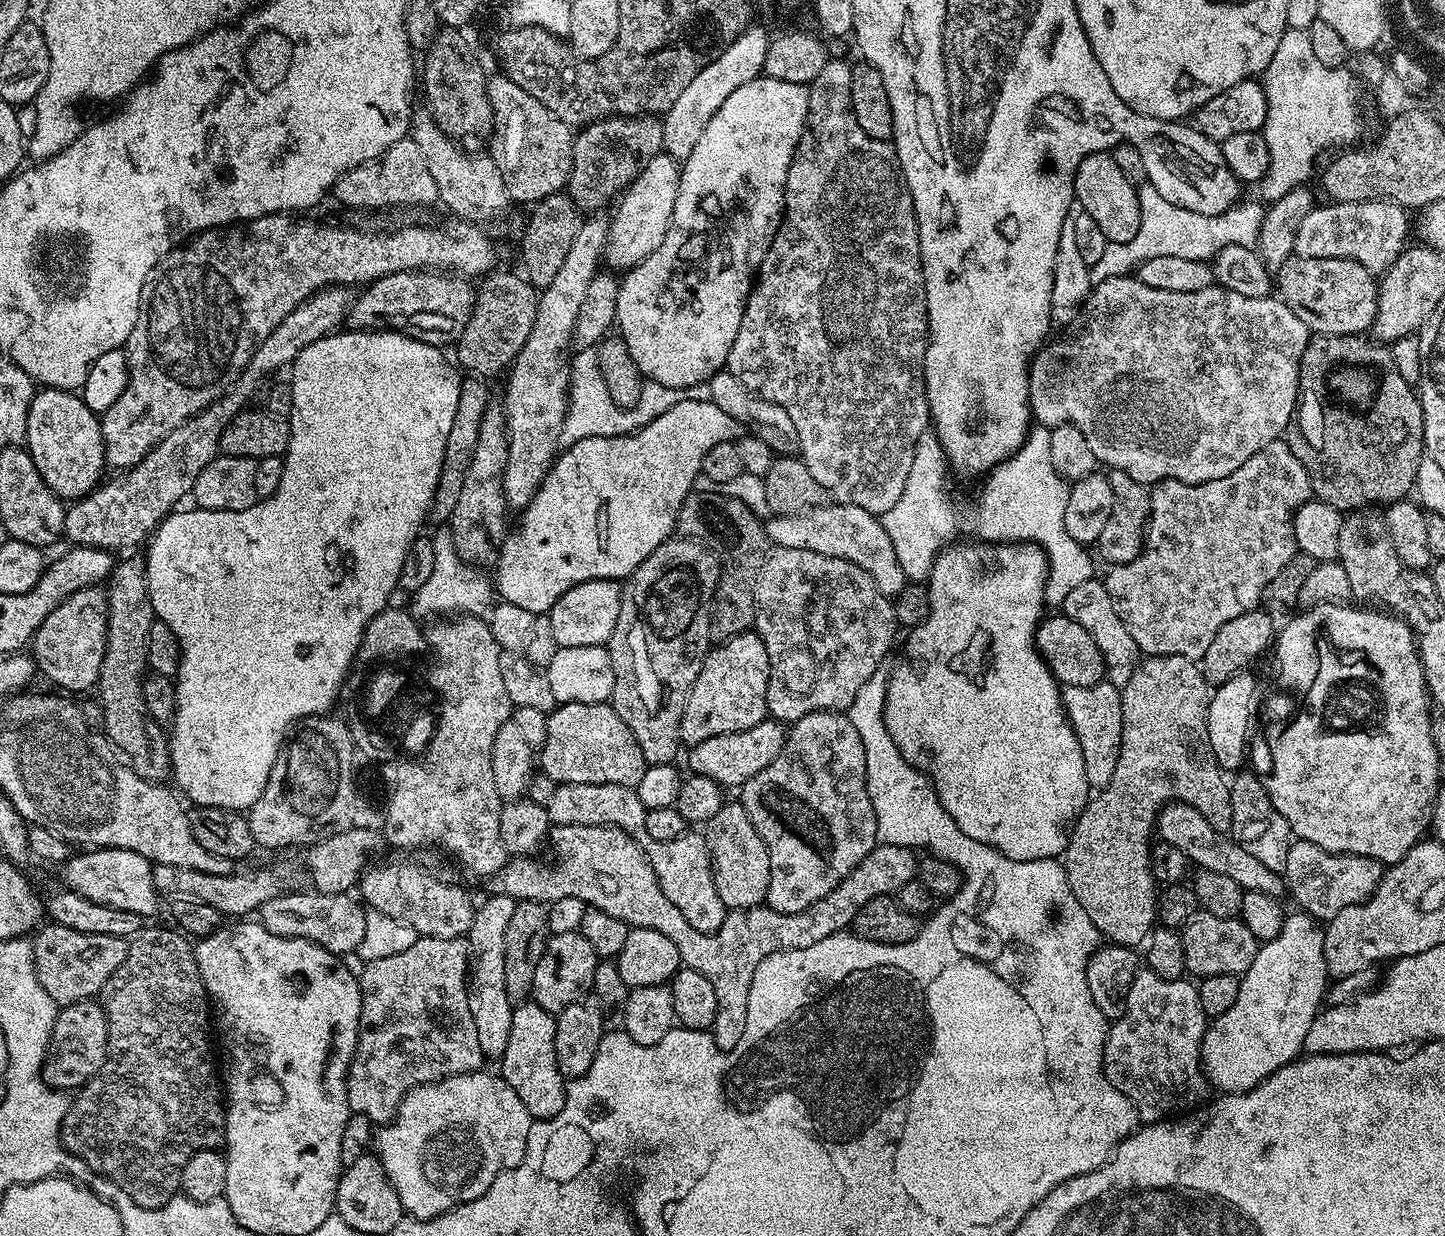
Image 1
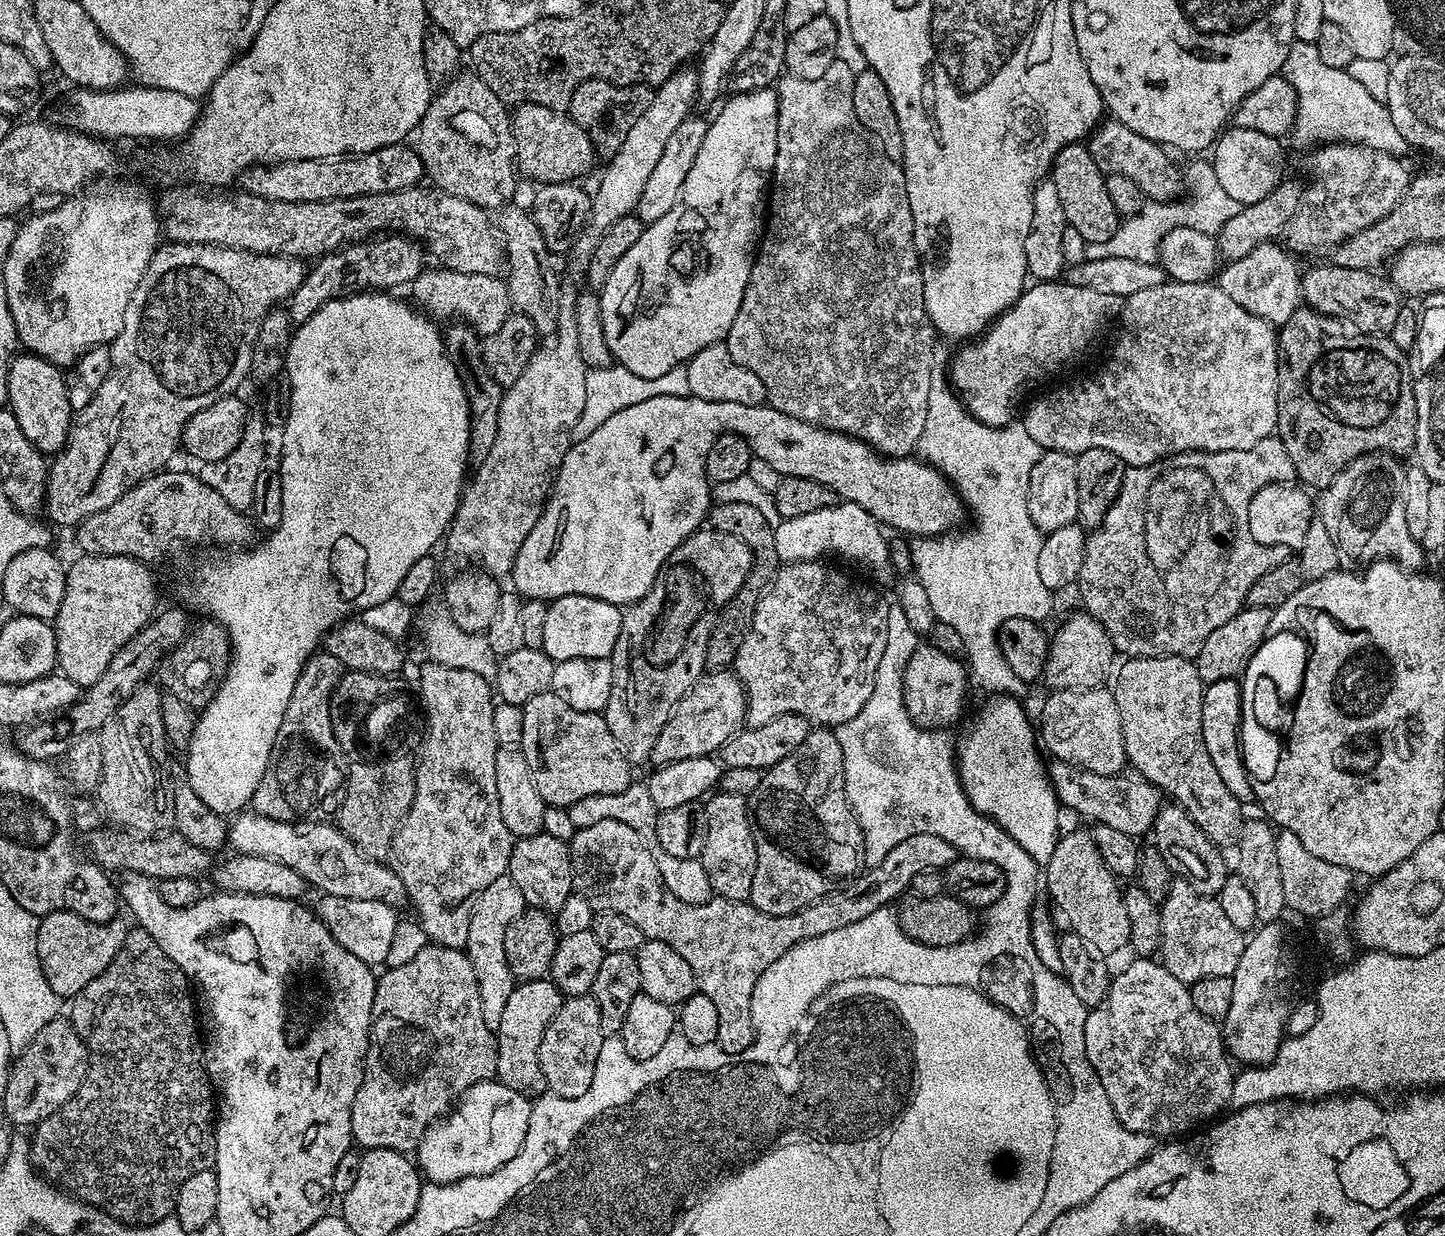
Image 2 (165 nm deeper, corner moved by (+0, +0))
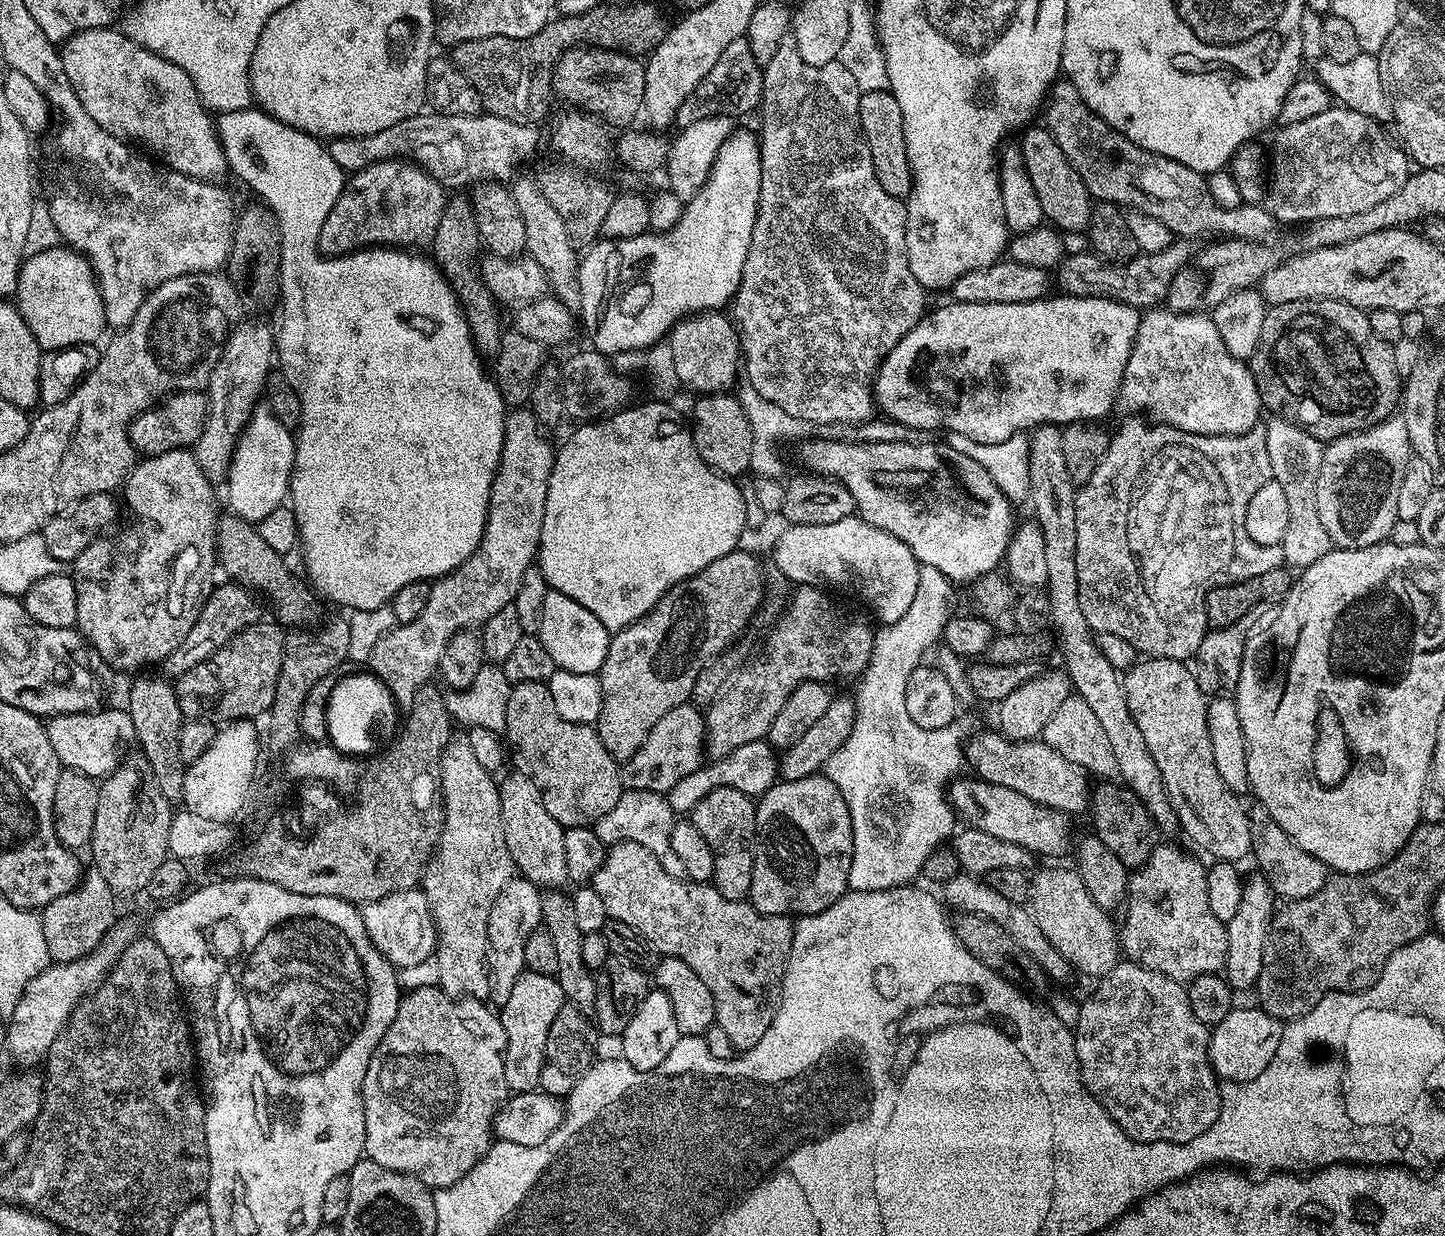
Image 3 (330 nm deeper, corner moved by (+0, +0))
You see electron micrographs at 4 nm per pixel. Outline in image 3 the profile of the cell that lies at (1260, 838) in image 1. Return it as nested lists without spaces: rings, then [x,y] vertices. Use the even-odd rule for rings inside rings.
[[[1259,874],[1250,875],[1245,879],[1242,890],[1242,903],[1234,918],[1226,922],[1228,942],[1226,944],[1226,958],[1223,971],[1226,973],[1228,985],[1234,990],[1240,988],[1255,989],[1256,980],[1264,965],[1264,951],[1268,945],[1268,931],[1272,925],[1272,913],[1278,907],[1277,897],[1274,895],[1268,879]]]

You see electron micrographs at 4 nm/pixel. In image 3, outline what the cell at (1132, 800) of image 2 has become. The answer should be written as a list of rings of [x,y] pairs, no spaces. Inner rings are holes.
[[[991,730],[992,732],[980,732],[971,736],[965,741],[964,744],[964,755],[965,761],[970,768],[974,768],[975,772],[973,772],[979,779],[984,779],[986,781],[994,782],[995,785],[1002,785],[1011,788],[1012,790],[1016,790],[1020,794],[1024,794],[1024,796],[1030,798],[1032,801],[1036,801],[1039,804],[1046,805],[1048,808],[1058,809],[1060,812],[1066,812],[1069,815],[1075,816],[1076,813],[1084,811],[1084,813],[1089,809],[1090,806],[1090,795],[1092,792],[1092,778],[1090,773],[1084,766],[1080,766],[1076,762],[1071,762],[1070,759],[1064,758],[1062,754],[1058,754],[1056,750],[1050,747],[1049,744],[1045,743],[1041,739],[1034,740],[1022,740],[1022,741],[1013,741],[1005,738],[1003,735],[999,733],[999,731]]]

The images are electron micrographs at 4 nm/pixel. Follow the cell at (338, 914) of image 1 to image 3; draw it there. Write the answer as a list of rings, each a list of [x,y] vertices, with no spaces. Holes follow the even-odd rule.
[[[419,887],[407,888],[386,898],[363,905],[362,915],[370,942],[389,960],[393,968],[417,965],[431,957],[436,950],[436,927],[426,902],[426,894]]]

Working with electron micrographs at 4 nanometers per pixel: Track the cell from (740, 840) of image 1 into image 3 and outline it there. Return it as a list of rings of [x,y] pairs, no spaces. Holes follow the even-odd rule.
[[[716,788],[694,806],[690,819],[694,826],[698,826],[698,830],[702,830],[702,838],[706,838],[710,845],[710,854],[714,854],[714,874],[710,881],[712,887],[722,894],[722,898],[747,901],[754,870],[754,841],[757,839],[753,797],[734,788]]]

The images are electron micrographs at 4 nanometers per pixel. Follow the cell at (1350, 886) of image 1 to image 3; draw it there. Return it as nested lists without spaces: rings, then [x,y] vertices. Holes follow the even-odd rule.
[[[1259,802],[1253,803],[1253,808],[1247,809],[1248,821],[1250,822],[1250,834],[1252,835],[1251,855],[1256,856],[1256,864],[1259,875],[1268,879],[1273,893],[1281,901],[1287,902],[1298,898],[1310,898],[1310,894],[1318,894],[1322,886],[1328,881],[1330,869],[1321,860],[1314,858],[1314,854],[1306,854],[1274,818]]]

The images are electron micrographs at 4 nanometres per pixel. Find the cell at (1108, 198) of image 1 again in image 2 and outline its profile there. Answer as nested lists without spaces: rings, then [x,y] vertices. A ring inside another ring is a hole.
[[[1087,143],[1062,146],[1052,163],[1050,179],[1058,190],[1058,198],[1062,201],[1062,210],[1066,213],[1069,228],[1078,230],[1087,244],[1106,242],[1118,234],[1122,217],[1114,206],[1113,199],[1107,190],[1106,175],[1090,158]]]

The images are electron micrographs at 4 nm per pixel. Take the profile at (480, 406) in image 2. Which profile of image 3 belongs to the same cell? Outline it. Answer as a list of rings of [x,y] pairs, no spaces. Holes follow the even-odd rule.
[[[456,194],[453,196],[456,197],[453,200],[451,197],[445,203],[442,218],[438,221],[438,230],[434,230],[430,256],[436,267],[443,272],[458,298],[460,308],[463,309],[466,322],[470,326],[470,334],[476,344],[476,351],[480,353],[481,357],[495,358],[500,349],[502,335],[501,309],[497,305],[494,294],[490,294],[486,282],[480,277],[478,257],[482,252],[482,241],[476,225],[476,211],[472,208],[471,199],[467,195]]]

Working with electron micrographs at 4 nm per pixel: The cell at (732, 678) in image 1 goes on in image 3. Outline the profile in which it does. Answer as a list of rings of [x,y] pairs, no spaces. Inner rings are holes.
[[[691,702],[666,710],[666,714],[654,722],[650,734],[646,734],[646,742],[638,746],[631,758],[623,761],[622,783],[625,789],[667,794],[682,778],[698,770],[706,758],[705,727],[705,713]]]

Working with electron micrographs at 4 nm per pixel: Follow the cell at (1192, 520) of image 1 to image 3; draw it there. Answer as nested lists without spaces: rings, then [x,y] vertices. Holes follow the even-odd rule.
[[[1128,418],[1128,421],[1121,426],[1115,433],[1111,433],[1108,449],[1102,454],[1100,460],[1096,461],[1096,468],[1090,474],[1090,478],[1085,484],[1076,488],[1076,509],[1074,510],[1074,538],[1076,539],[1076,573],[1078,574],[1078,606],[1082,606],[1082,614],[1086,618],[1086,622],[1092,627],[1093,633],[1109,632],[1116,634],[1120,638],[1124,638],[1126,642],[1136,648],[1137,653],[1143,654],[1148,658],[1166,658],[1167,660],[1179,660],[1188,662],[1193,659],[1198,650],[1198,646],[1202,646],[1202,638],[1205,632],[1209,631],[1208,619],[1206,618],[1206,606],[1204,600],[1208,596],[1209,590],[1218,584],[1237,584],[1239,580],[1246,578],[1254,578],[1254,574],[1266,574],[1266,570],[1274,570],[1284,564],[1284,551],[1278,546],[1262,546],[1258,542],[1254,542],[1254,538],[1250,538],[1250,534],[1246,534],[1246,506],[1250,506],[1250,498],[1254,498],[1254,493],[1262,486],[1266,486],[1272,479],[1272,471],[1270,470],[1270,454],[1266,454],[1266,438],[1264,437],[1263,427],[1257,426],[1250,432],[1243,432],[1240,436],[1203,436],[1202,434],[1190,434],[1183,432],[1177,428],[1172,428],[1169,424],[1158,424],[1155,422],[1147,422],[1143,424],[1143,419]]]

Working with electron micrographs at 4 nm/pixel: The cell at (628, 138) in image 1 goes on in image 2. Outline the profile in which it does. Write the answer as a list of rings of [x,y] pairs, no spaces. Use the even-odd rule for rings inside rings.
[[[587,80],[574,90],[567,115],[582,126],[582,130],[586,130],[590,142],[596,147],[597,157],[607,158],[615,154],[622,142],[626,142],[630,126],[642,118],[646,106],[650,106],[652,94],[653,89],[647,84],[611,84],[605,80]]]

